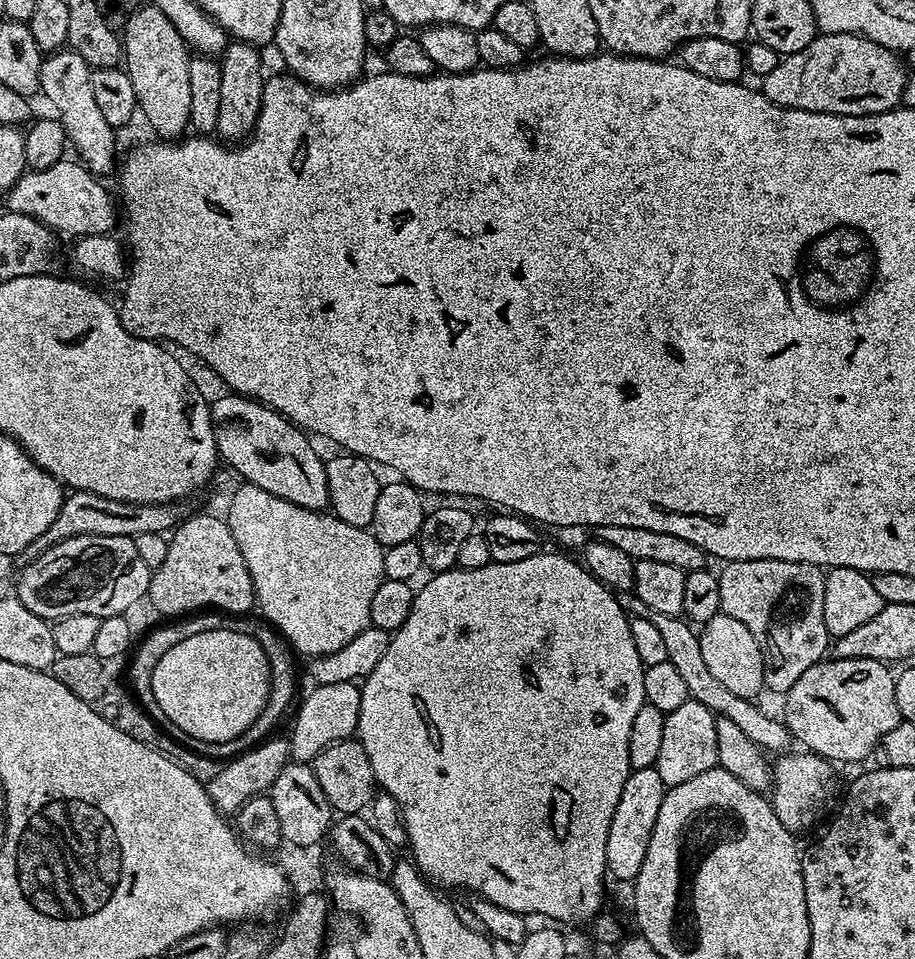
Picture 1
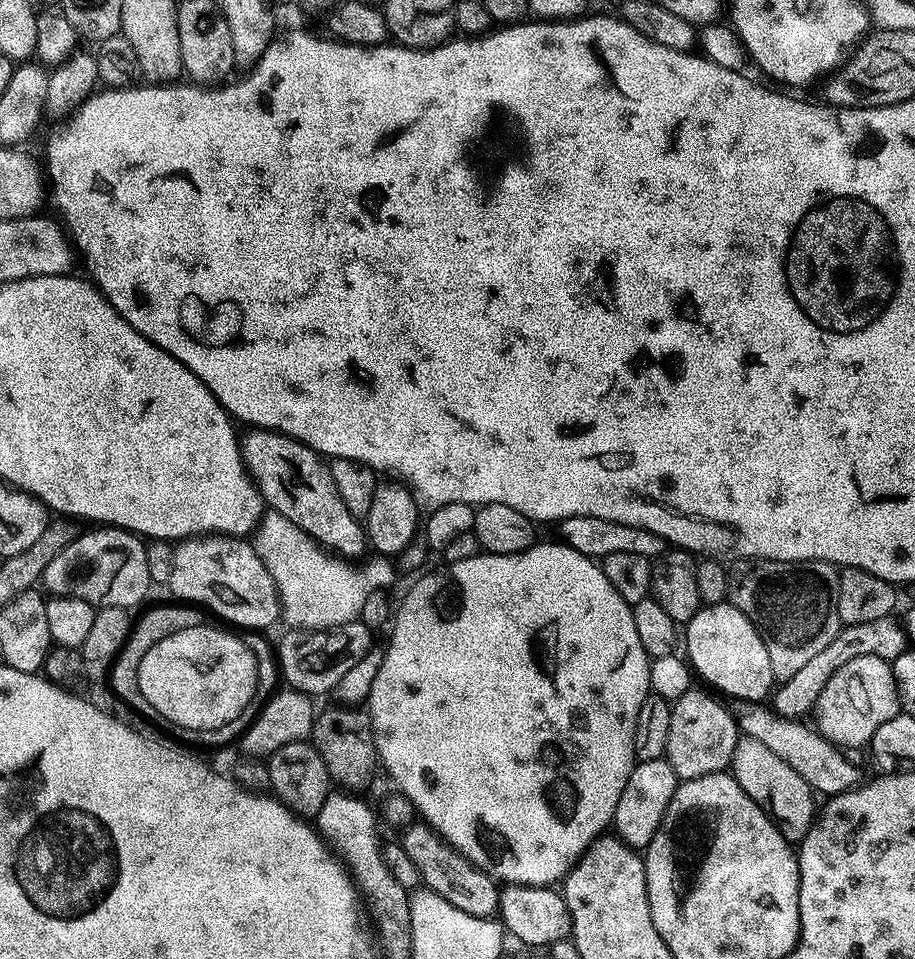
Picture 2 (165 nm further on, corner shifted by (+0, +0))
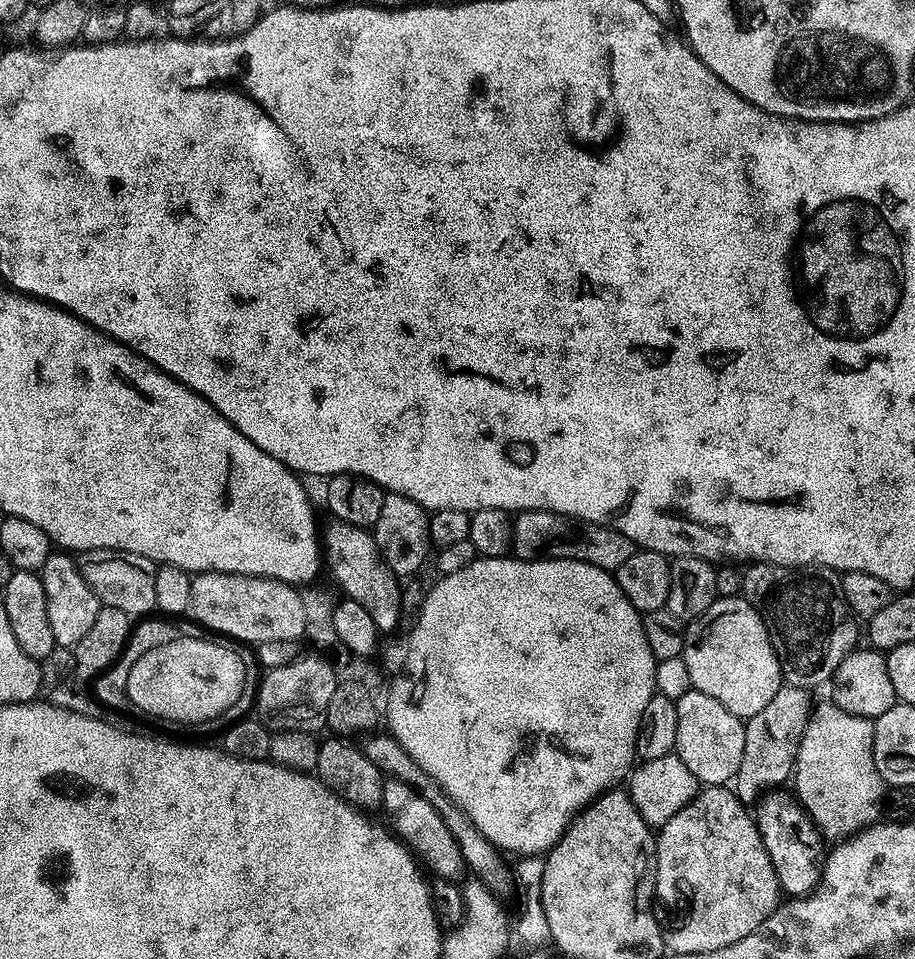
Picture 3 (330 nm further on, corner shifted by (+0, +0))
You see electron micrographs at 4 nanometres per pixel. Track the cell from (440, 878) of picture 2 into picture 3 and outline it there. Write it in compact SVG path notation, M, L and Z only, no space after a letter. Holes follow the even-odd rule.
M387 779L384 783L383 807L387 809L393 804L395 835L422 864L424 862L435 873L435 877L456 880L462 872L465 873L463 854L457 841L446 828L443 818L421 794L404 782Z

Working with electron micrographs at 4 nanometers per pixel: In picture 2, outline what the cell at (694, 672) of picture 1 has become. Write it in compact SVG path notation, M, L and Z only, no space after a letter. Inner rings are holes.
M764 706L749 707L752 709L745 714L744 720L742 716L743 735L770 746L770 750L774 750L778 758L782 758L794 770L798 770L798 774L802 774L802 778L812 787L813 793L825 792L825 797L831 798L861 783L859 770L844 758L845 753L839 747L821 736L815 727L807 728L804 722L780 719L769 707L760 707Z

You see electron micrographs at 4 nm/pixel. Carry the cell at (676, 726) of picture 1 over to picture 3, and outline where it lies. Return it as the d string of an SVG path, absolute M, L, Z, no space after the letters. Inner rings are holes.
M695 690L682 694L682 698L676 700L676 709L678 738L675 755L680 756L682 762L686 762L686 770L694 774L697 785L724 786L735 781L746 750L745 721L730 714L730 710L722 706L722 702L714 702L710 694Z

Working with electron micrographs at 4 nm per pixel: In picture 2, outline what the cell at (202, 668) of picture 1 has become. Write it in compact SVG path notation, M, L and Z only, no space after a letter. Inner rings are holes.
M197 622L190 626L190 630L178 630L178 634L162 638L162 642L158 642L158 646L152 647L146 658L142 658L142 666L138 666L138 686L142 690L142 698L146 698L150 706L154 706L161 721L169 720L170 723L177 724L177 729L180 730L201 732L226 726L234 722L234 718L238 718L242 710L246 710L250 698L254 698L256 693L258 662L254 662L254 654L248 649L247 639L239 640L235 631L224 628Z

